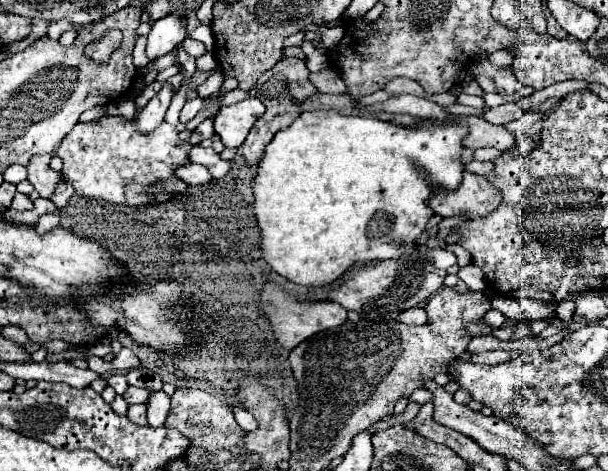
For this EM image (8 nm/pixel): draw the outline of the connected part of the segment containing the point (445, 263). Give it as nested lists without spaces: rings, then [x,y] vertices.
[[[442,248],[432,249],[428,253],[428,258],[438,269],[448,269],[457,263],[456,256]]]

